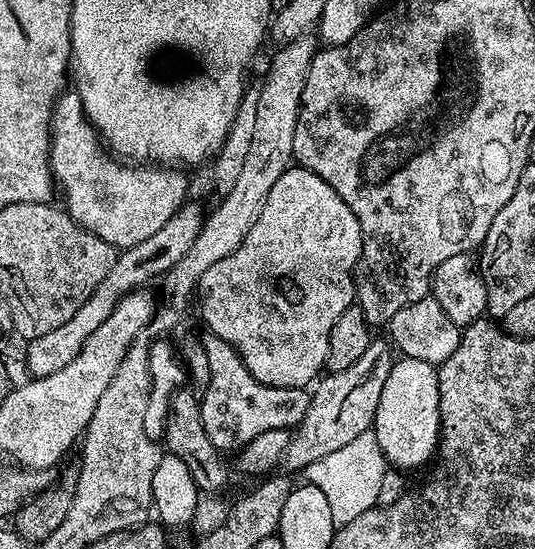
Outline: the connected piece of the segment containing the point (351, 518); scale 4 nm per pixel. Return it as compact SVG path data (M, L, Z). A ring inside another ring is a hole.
M370 430L359 434L359 438L347 442L347 446L342 446L340 450L327 454L327 458L319 458L319 462L311 462L311 466L305 468L303 476L308 483L319 486L319 490L323 490L327 503L331 505L333 523L340 526L347 522L355 522L359 514L378 507L382 499L381 487L385 484L385 468L387 469L385 455L375 434Z

